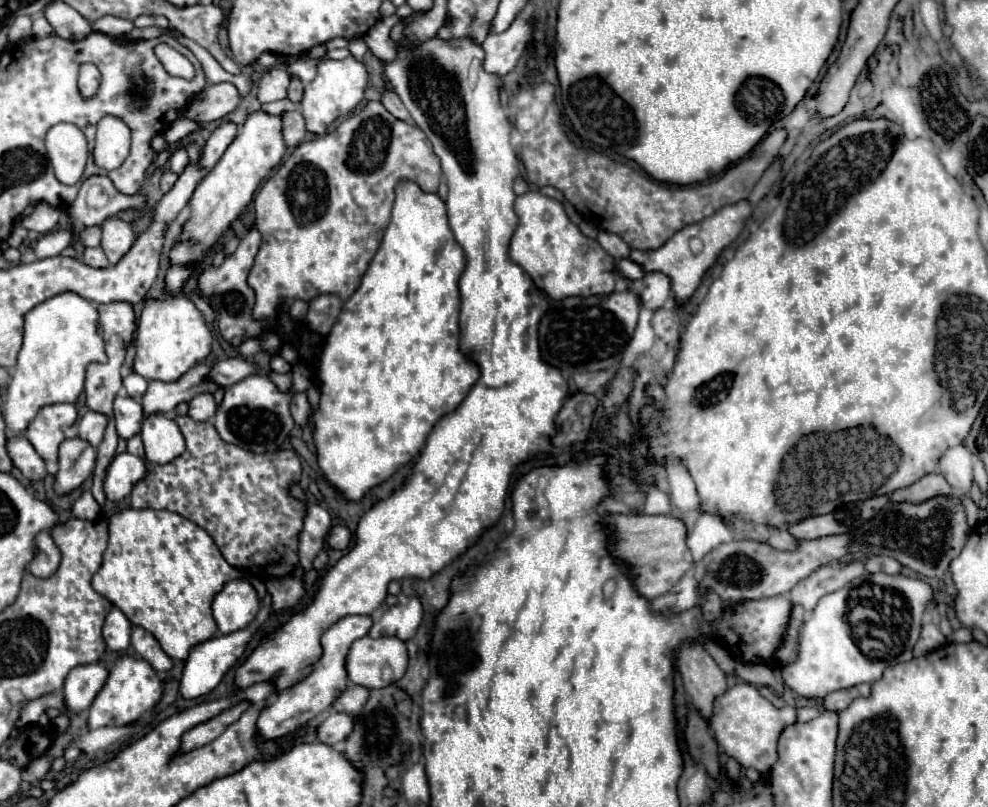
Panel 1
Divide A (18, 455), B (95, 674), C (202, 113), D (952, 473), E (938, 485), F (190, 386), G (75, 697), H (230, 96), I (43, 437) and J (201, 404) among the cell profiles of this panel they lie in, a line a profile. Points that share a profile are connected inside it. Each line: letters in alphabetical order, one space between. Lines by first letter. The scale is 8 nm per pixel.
A
B G
C H
D
E
F
I
J

